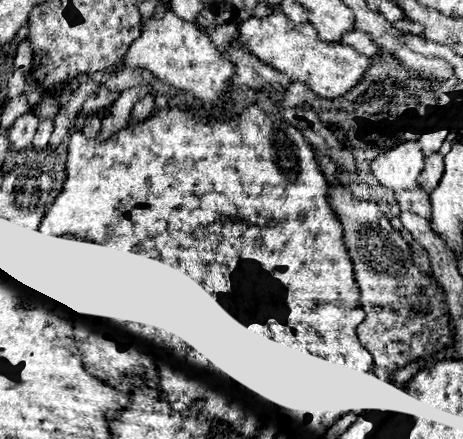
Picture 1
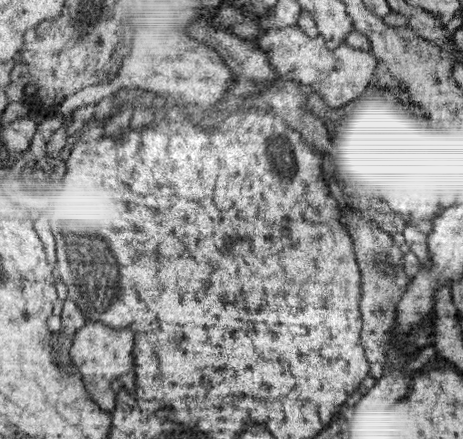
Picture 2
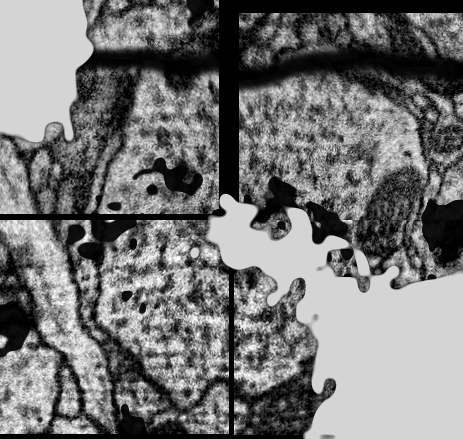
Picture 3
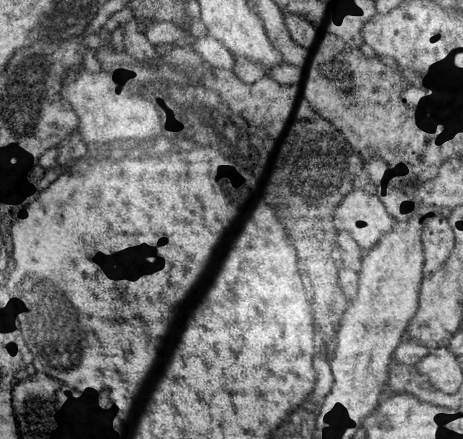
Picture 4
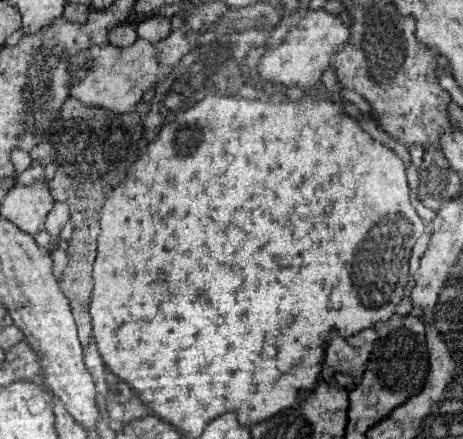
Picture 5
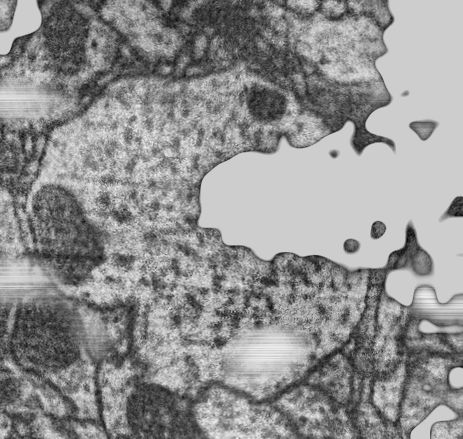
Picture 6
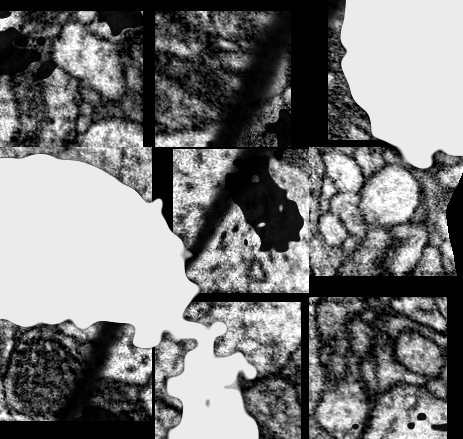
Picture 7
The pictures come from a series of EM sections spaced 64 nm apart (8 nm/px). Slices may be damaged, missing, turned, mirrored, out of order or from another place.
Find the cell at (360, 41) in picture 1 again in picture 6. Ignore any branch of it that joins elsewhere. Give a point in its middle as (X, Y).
(335, 7)

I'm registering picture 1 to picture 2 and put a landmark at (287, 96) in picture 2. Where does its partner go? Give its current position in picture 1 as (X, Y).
(278, 84)

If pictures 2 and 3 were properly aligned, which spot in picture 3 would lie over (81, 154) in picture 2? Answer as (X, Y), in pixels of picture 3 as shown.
(402, 115)

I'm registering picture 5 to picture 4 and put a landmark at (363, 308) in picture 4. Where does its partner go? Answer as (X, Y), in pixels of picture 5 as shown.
(45, 290)

